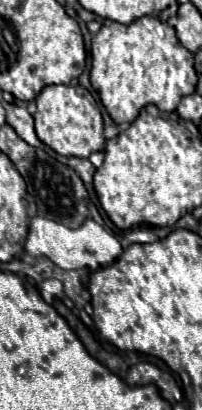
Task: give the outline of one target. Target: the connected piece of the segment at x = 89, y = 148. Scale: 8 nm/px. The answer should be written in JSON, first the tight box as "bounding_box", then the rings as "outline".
{"bounding_box":[35,85,103,157],"outline":[[[49,85],[37,95],[35,113],[37,137],[53,151],[65,157],[89,157],[95,151],[103,151],[103,117],[93,95],[81,85]]]}

